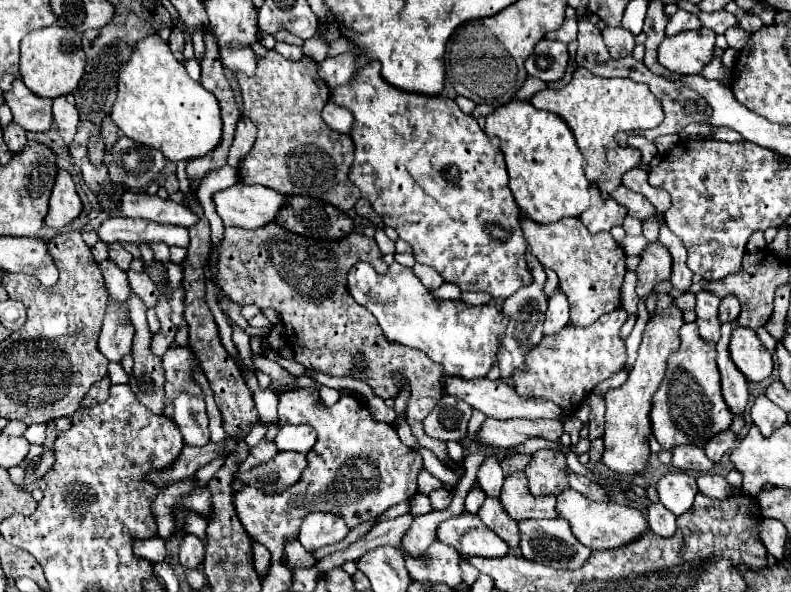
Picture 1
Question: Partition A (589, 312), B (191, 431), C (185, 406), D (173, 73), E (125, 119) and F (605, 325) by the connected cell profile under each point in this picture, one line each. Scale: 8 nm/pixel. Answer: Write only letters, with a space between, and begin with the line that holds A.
A
B C
D E
F

